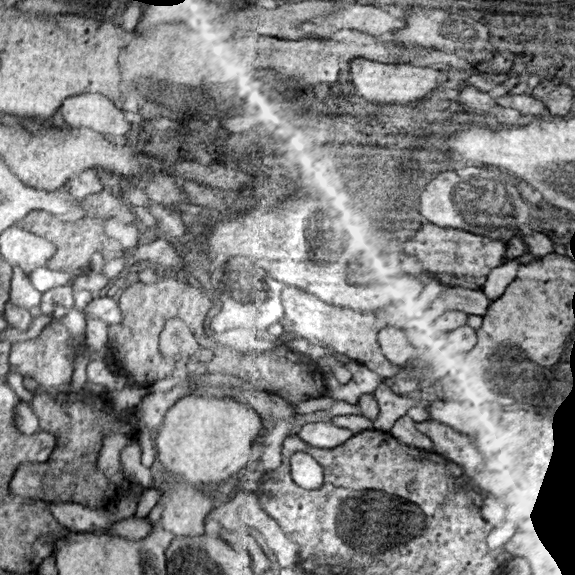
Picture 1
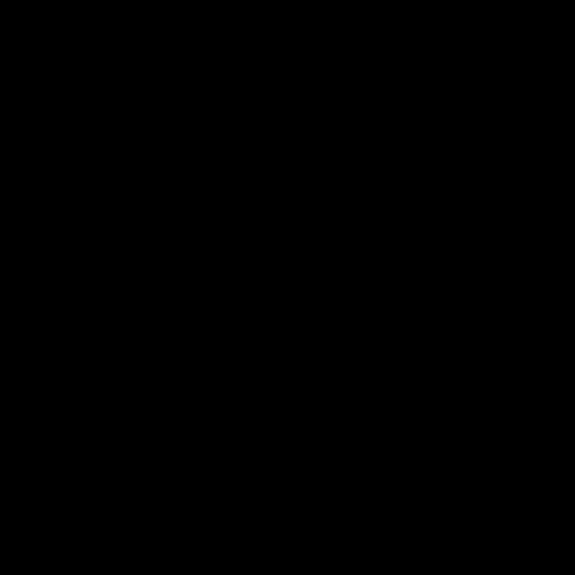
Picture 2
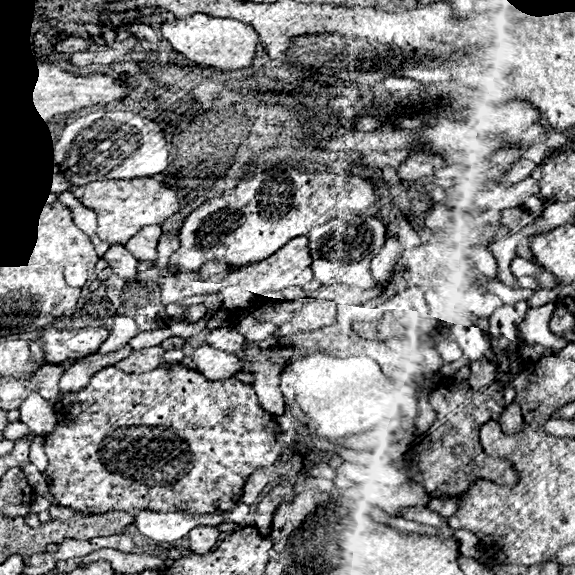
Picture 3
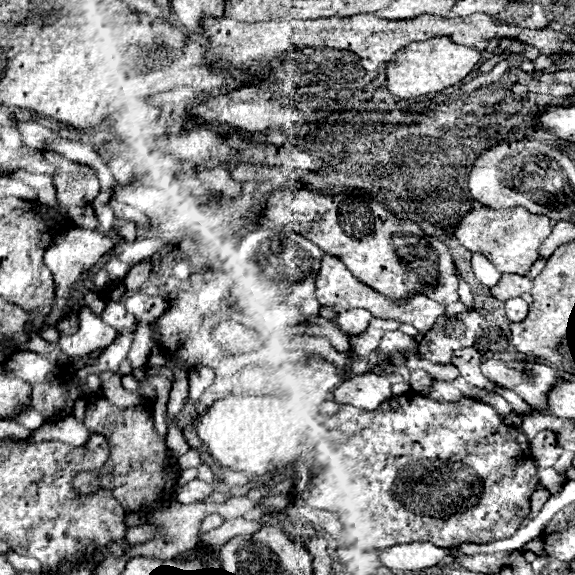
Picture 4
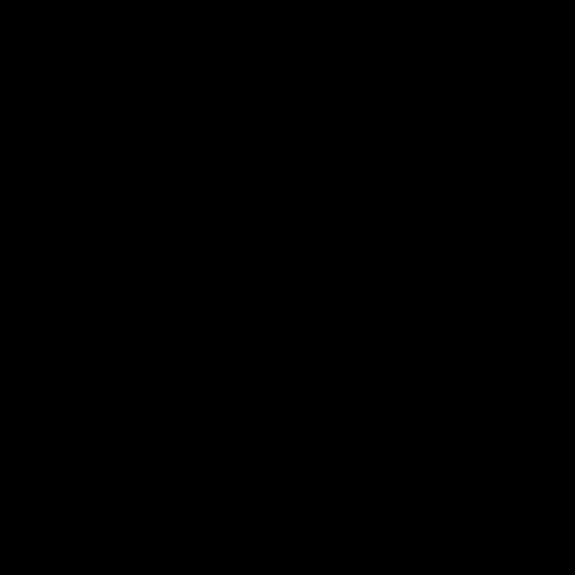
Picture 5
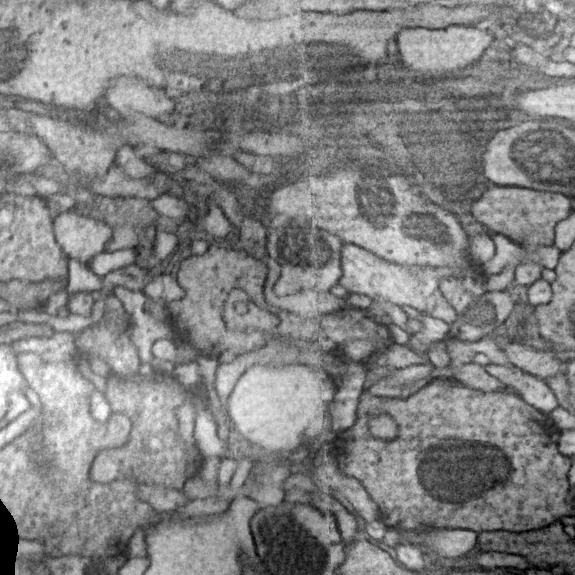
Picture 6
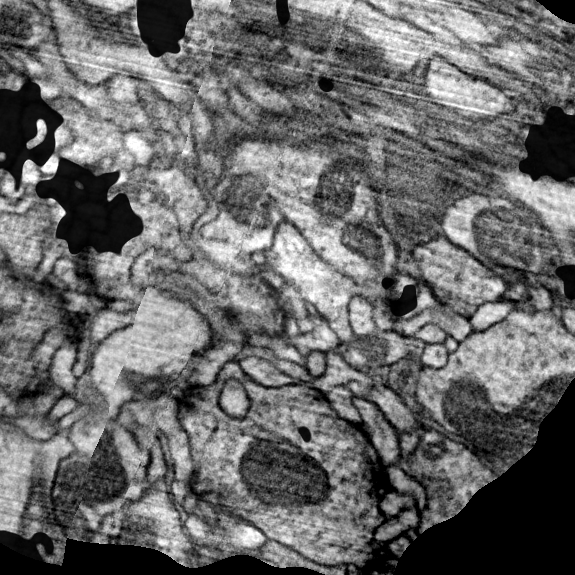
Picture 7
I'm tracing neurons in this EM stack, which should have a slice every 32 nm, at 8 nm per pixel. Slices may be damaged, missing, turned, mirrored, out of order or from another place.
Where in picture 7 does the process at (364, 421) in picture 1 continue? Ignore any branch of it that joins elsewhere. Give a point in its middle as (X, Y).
(300, 375)

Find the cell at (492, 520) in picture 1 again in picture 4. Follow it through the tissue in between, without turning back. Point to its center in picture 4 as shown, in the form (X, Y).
(545, 453)

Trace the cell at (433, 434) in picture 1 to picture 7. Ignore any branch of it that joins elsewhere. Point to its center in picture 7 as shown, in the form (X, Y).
(383, 438)

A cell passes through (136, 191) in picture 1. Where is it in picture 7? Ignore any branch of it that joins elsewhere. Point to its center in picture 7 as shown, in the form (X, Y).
(168, 124)

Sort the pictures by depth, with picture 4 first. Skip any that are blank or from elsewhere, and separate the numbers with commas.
4, 3, 6, 7, 1

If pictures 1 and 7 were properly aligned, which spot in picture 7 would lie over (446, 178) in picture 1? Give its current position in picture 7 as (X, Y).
(477, 201)

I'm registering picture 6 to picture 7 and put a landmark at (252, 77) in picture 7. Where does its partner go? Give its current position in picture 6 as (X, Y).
(247, 132)

